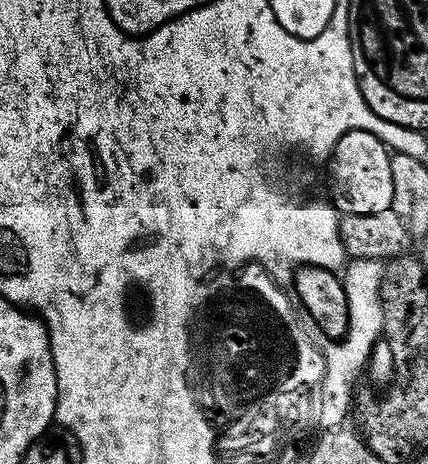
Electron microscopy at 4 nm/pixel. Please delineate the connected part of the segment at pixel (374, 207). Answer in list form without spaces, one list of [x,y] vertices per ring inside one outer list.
[[[353,131],[346,133],[337,143],[335,152],[331,154],[329,162],[329,177],[331,173],[331,197],[340,214],[349,216],[375,216],[379,217],[383,212],[391,211],[393,203],[393,167],[391,158],[393,154],[386,145],[377,139],[377,135],[369,135],[365,131]]]

